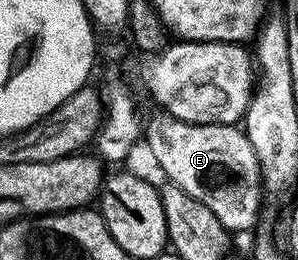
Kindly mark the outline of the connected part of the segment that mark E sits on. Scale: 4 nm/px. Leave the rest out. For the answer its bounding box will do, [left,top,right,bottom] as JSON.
[143,114,263,233]

